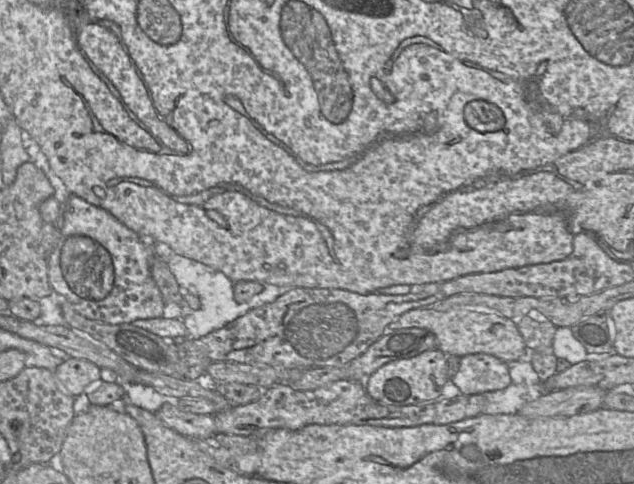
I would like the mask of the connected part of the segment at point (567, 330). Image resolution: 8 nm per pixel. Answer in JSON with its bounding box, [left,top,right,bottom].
[552,327,609,365]

